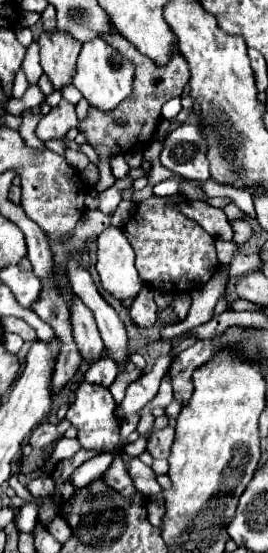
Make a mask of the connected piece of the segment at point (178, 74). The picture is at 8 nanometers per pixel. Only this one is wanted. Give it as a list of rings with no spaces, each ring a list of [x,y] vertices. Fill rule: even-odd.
[[[114,29],[110,35],[104,37],[112,47],[116,47],[122,57],[130,59],[136,65],[136,79],[134,79],[134,93],[132,97],[128,97],[122,105],[118,105],[118,109],[110,111],[110,113],[100,113],[96,109],[88,111],[88,119],[80,121],[80,133],[84,133],[90,141],[92,147],[96,147],[98,155],[100,155],[100,181],[96,185],[96,191],[106,191],[114,185],[114,175],[110,171],[110,157],[116,153],[126,153],[132,149],[142,149],[146,145],[144,137],[152,137],[158,123],[160,123],[160,115],[162,115],[162,105],[172,99],[172,97],[180,97],[184,91],[184,85],[190,79],[190,71],[188,65],[184,61],[182,55],[174,55],[170,59],[170,63],[166,67],[156,67],[154,61],[150,61],[146,55],[140,55],[138,51],[134,51],[134,47]]]

